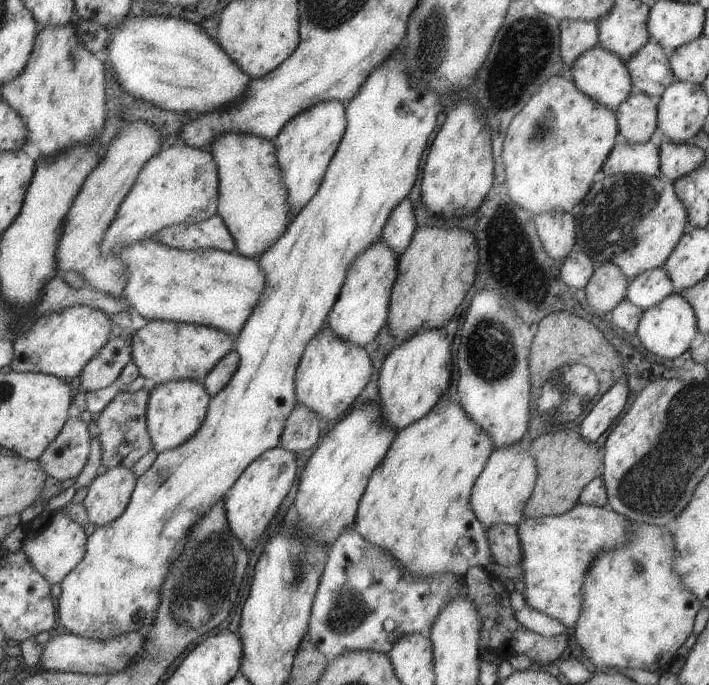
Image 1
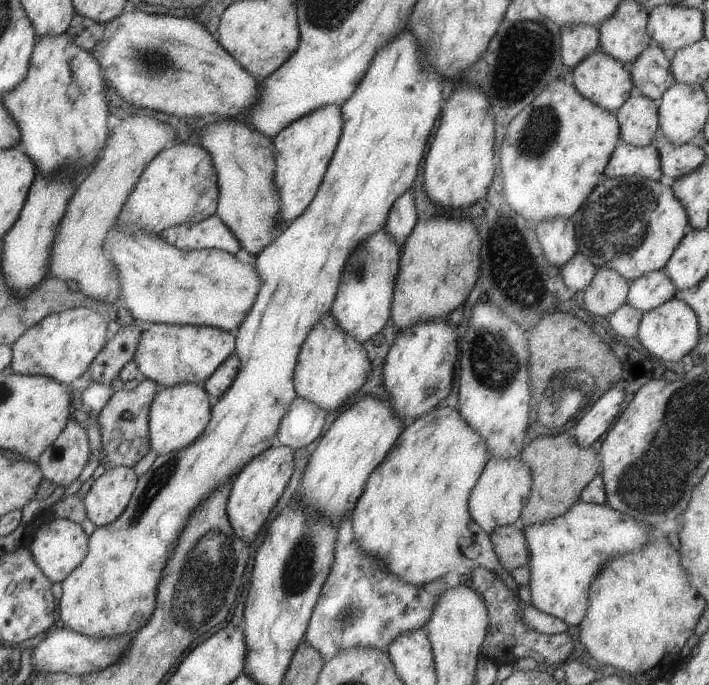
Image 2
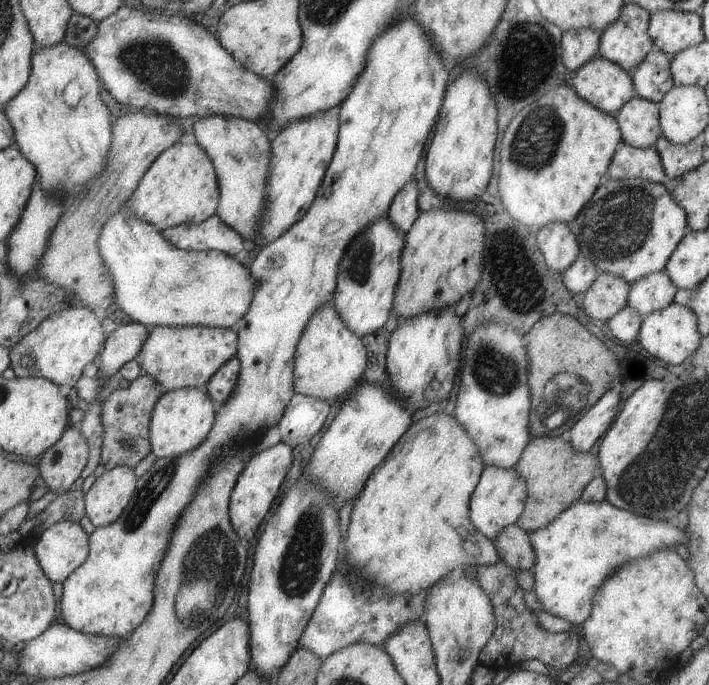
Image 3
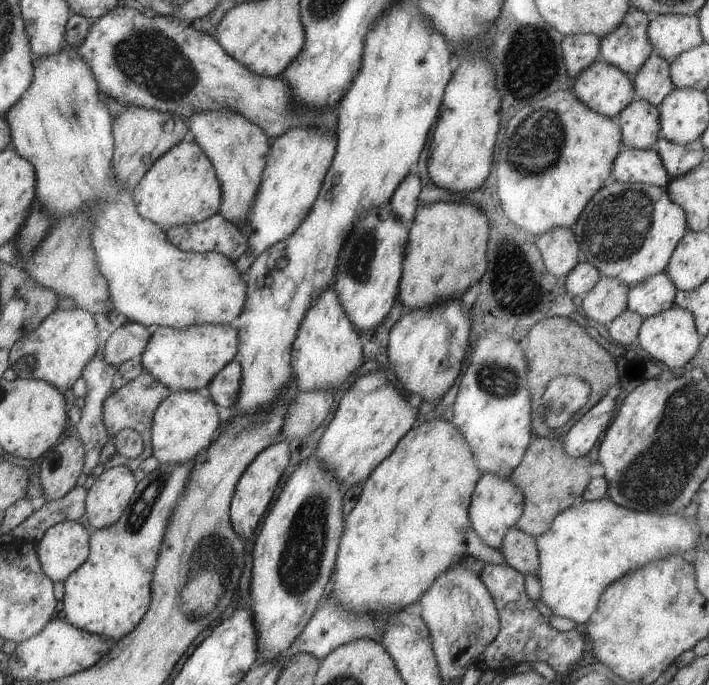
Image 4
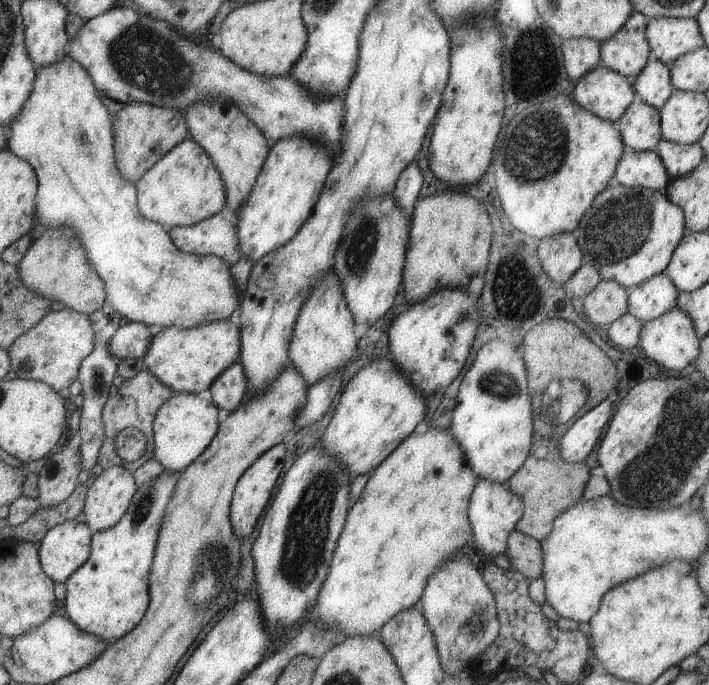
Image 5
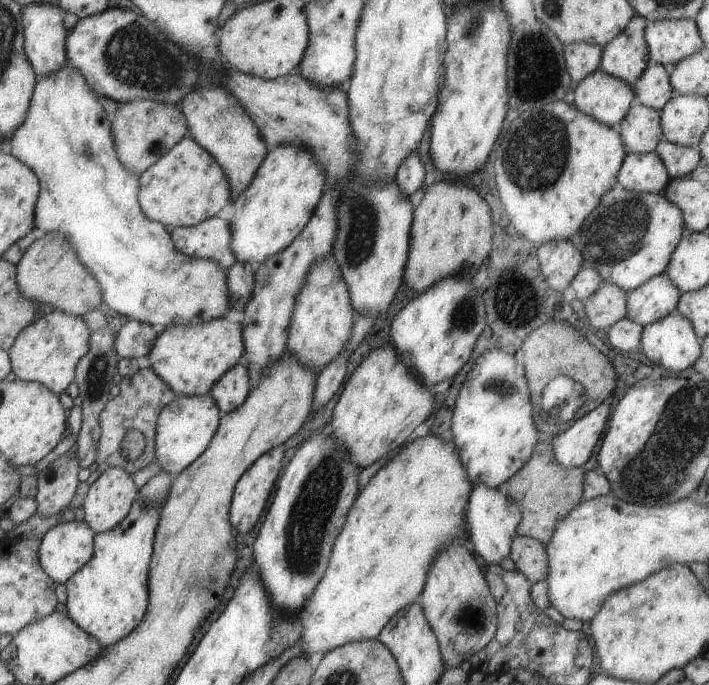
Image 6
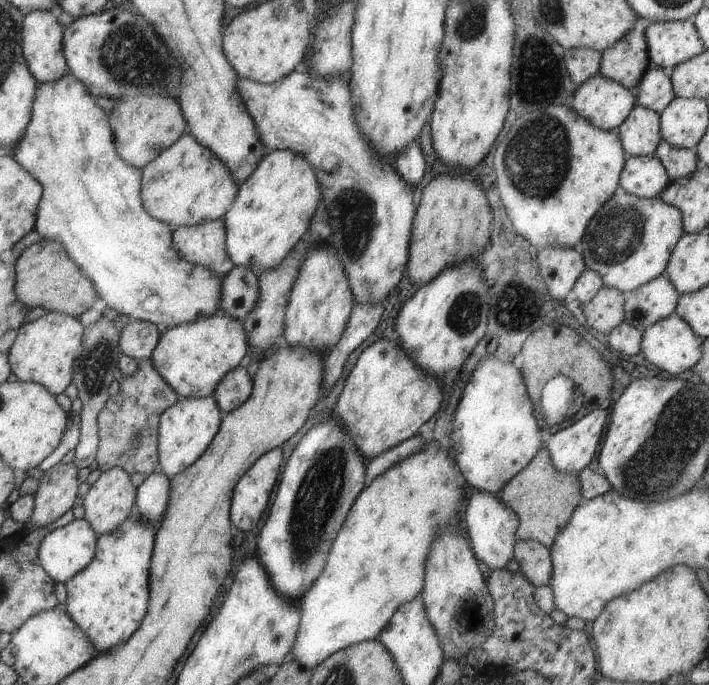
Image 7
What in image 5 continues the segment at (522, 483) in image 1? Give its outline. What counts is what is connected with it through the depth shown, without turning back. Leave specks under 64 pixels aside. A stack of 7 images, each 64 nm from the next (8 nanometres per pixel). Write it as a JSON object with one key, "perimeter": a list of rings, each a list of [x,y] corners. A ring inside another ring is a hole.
{"perimeter":[[[489,479],[476,481],[470,494],[468,519],[474,534],[475,548],[479,555],[488,560],[492,556],[507,551],[508,534],[514,529],[515,523],[522,515],[522,500],[512,493],[505,482],[498,483]]]}

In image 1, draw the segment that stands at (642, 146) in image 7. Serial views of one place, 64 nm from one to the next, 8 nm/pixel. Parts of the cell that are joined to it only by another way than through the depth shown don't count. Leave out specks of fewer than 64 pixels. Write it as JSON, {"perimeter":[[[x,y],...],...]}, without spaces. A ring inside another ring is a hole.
{"perimeter":[[[631,94],[617,108],[614,116],[617,122],[618,135],[631,144],[644,144],[650,141],[653,132],[658,128],[656,108],[659,97],[645,94]]]}

